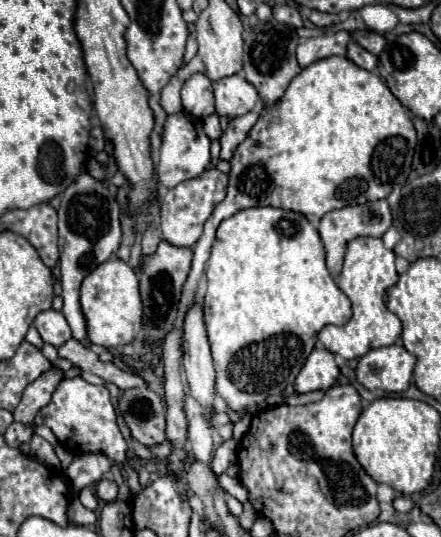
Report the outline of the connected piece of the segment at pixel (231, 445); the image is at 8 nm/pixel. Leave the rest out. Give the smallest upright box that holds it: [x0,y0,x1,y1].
[212,439,238,475]

